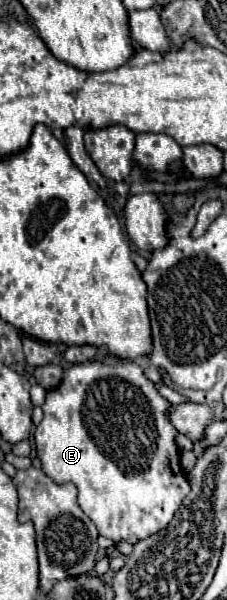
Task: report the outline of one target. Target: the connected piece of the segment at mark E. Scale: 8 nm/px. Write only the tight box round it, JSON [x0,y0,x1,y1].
[34,361,190,543]

